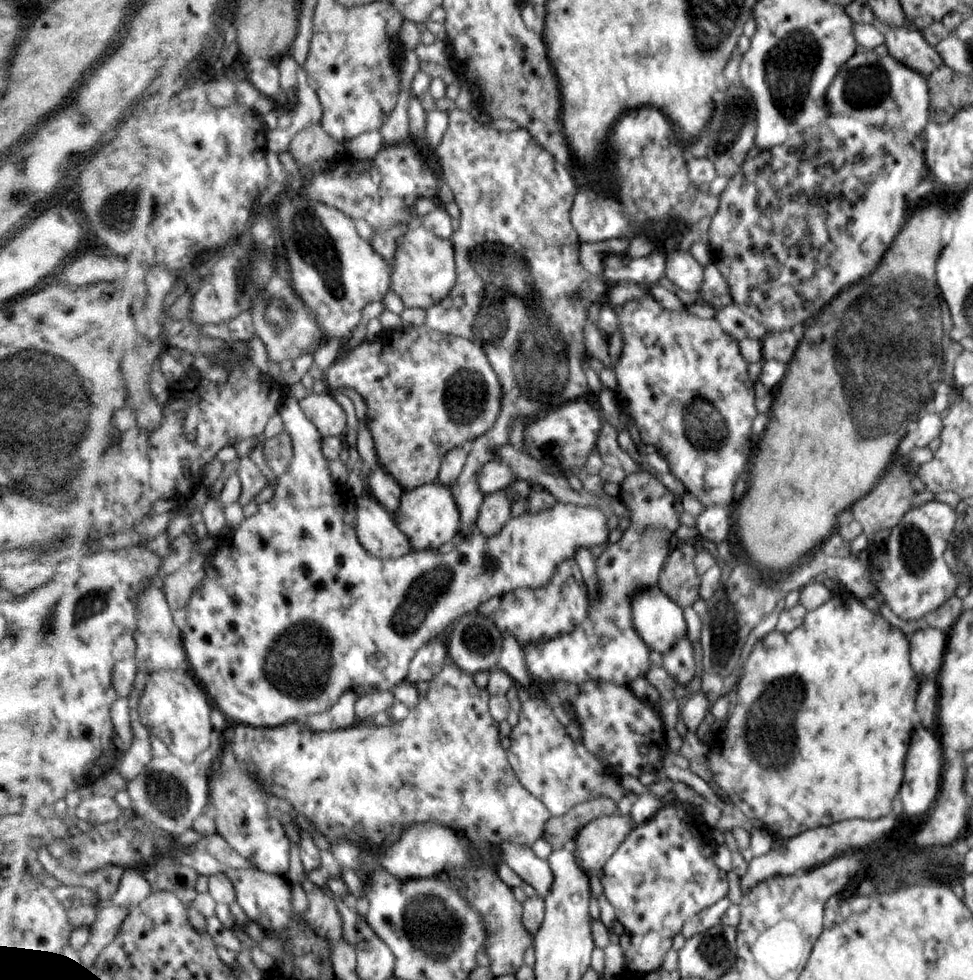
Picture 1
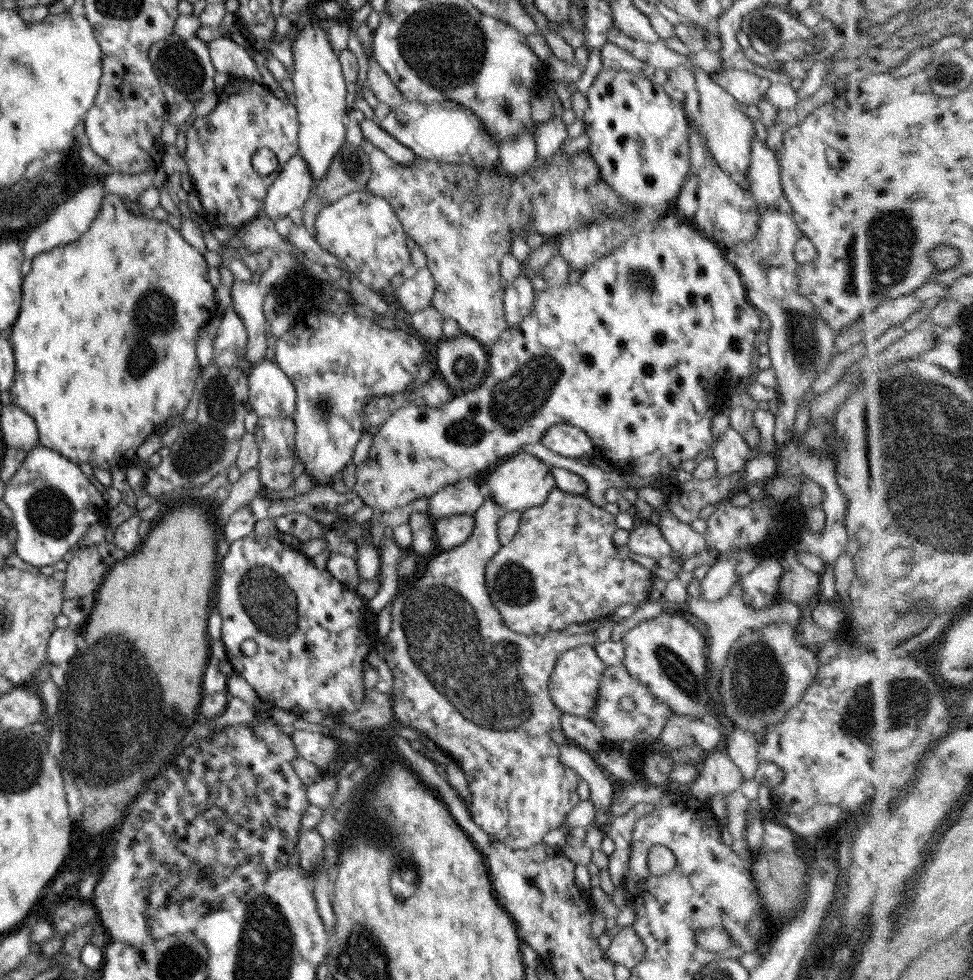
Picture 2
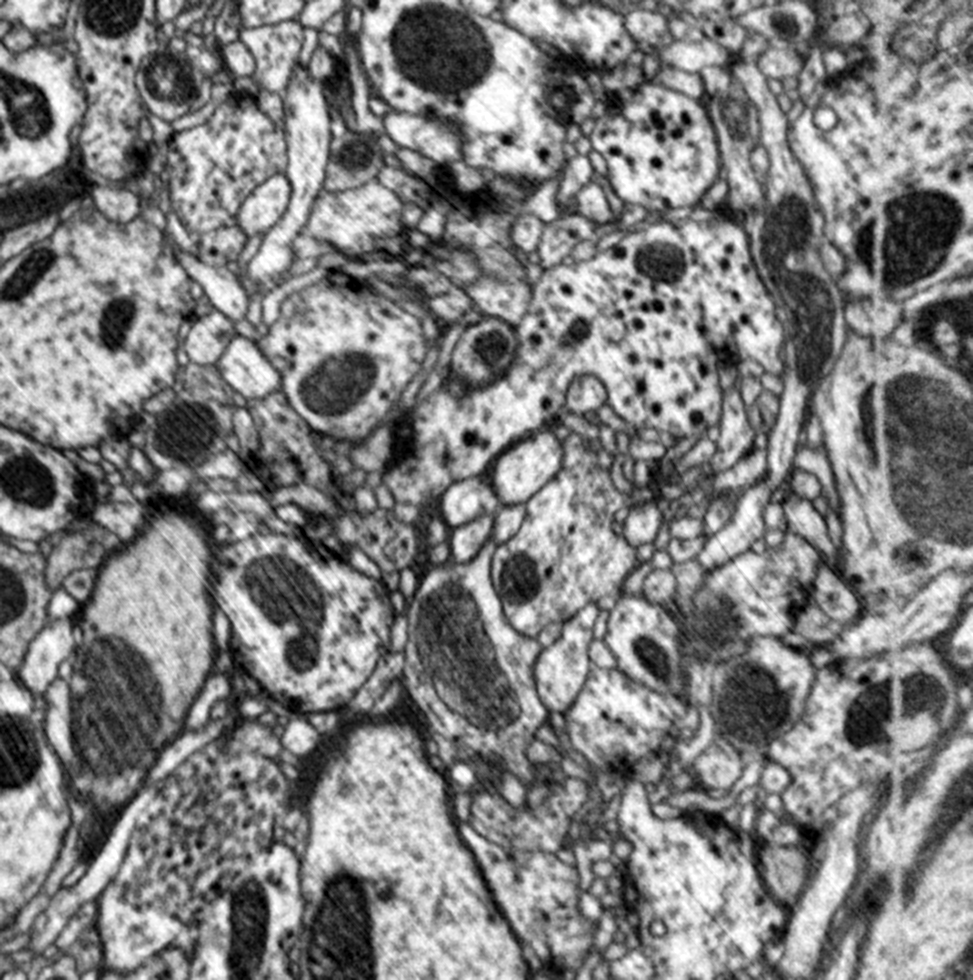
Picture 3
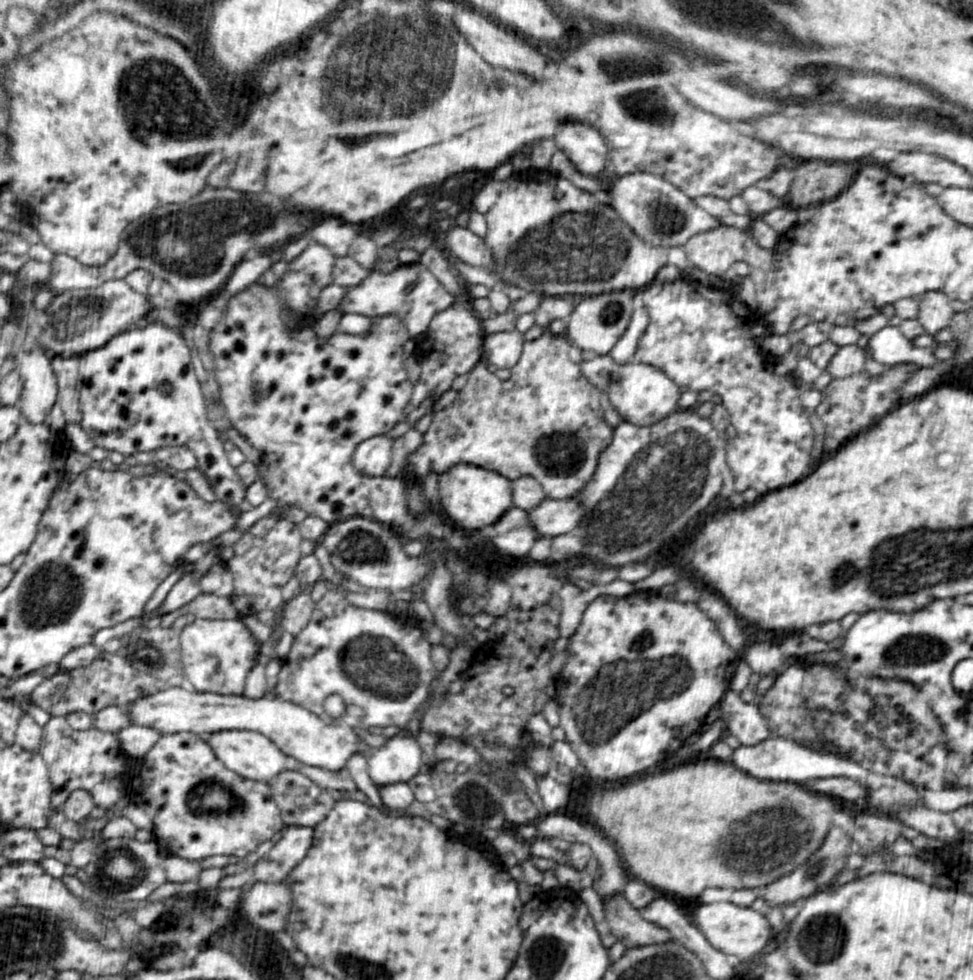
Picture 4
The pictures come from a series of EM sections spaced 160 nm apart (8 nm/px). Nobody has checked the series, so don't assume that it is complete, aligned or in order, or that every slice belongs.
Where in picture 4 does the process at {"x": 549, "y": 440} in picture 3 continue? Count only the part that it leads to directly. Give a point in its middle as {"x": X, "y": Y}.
{"x": 476, "y": 497}

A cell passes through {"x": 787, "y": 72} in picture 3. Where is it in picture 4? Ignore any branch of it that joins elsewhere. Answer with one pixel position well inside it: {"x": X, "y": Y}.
{"x": 40, "y": 392}

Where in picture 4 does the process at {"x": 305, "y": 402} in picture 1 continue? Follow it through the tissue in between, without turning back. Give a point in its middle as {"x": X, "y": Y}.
{"x": 504, "y": 348}

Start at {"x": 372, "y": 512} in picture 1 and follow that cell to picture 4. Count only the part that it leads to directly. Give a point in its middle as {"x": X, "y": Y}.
{"x": 373, "y": 457}

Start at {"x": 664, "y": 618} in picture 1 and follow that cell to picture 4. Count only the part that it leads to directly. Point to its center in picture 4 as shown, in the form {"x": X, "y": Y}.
{"x": 398, "y": 761}

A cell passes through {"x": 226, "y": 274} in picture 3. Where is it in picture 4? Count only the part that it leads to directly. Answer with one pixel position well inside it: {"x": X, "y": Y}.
{"x": 283, "y": 858}

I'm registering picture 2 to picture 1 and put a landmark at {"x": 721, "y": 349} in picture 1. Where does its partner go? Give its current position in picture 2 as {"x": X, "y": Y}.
{"x": 276, "y": 681}

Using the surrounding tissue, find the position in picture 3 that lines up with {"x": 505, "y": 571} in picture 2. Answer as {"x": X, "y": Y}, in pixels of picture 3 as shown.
{"x": 514, "y": 565}

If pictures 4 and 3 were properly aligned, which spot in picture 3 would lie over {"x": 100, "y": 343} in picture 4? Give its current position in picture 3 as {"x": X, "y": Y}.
{"x": 703, "y": 119}

